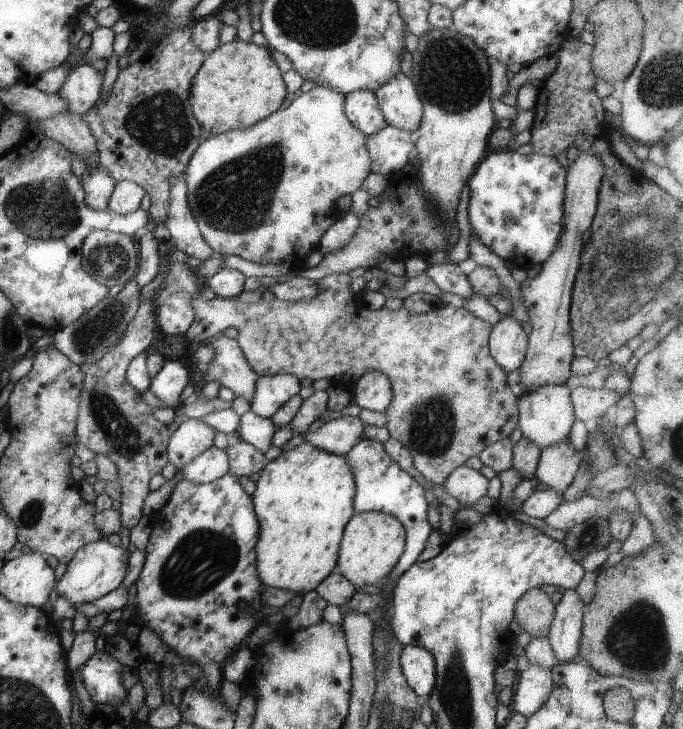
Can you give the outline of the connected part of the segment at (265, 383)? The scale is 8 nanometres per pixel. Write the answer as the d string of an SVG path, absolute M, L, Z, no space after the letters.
M259 376L254 385L249 411L257 417L269 419L287 400L296 396L299 390L300 381L295 376Z

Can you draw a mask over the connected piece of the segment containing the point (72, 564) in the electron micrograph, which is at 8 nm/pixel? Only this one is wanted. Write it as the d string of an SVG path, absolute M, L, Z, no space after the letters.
M106 538L85 544L79 548L69 563L61 579L55 584L58 596L65 597L73 605L77 603L96 602L107 597L110 591L118 588L126 576L128 566L128 552L121 546L109 544Z

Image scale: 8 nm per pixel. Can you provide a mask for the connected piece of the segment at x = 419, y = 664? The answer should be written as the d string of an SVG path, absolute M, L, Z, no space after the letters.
M405 645L400 655L400 670L411 691L429 696L434 688L434 661L429 652L414 645Z

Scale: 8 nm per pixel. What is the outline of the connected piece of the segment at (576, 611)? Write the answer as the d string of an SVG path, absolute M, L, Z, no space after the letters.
M574 589L565 591L554 606L554 616L545 637L550 643L556 665L571 663L579 653L582 606Z

